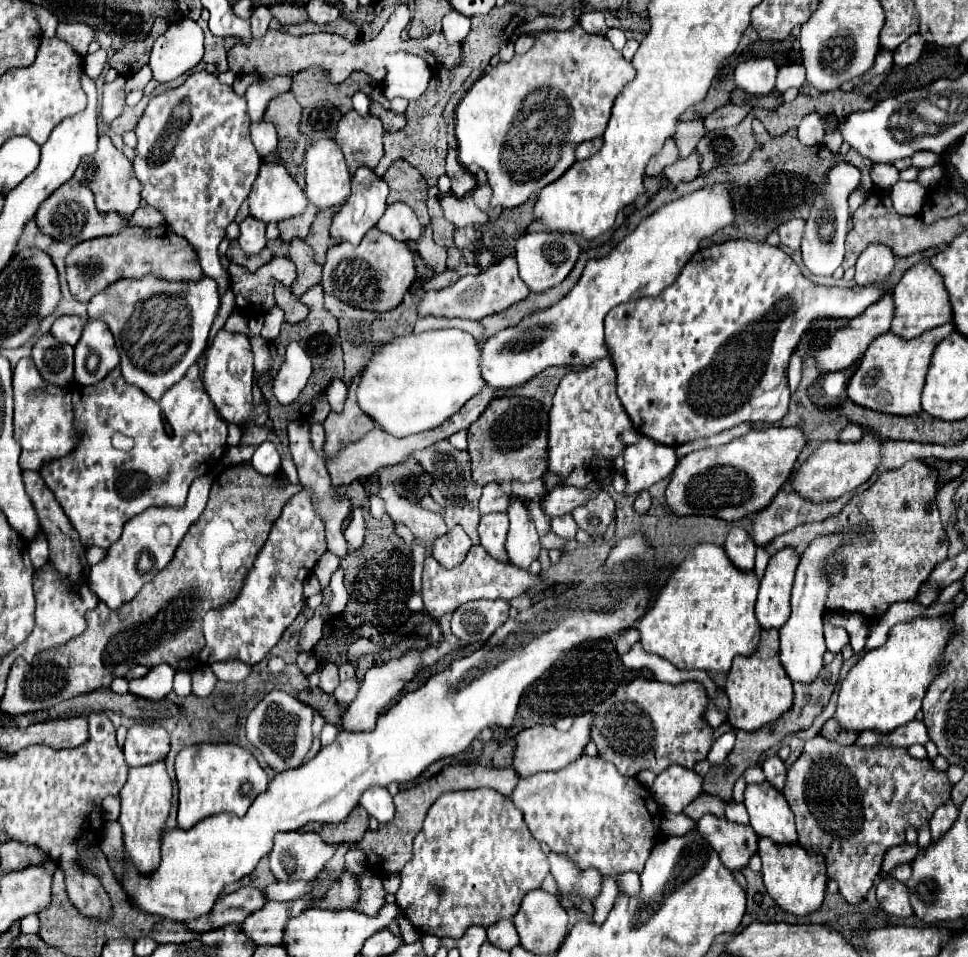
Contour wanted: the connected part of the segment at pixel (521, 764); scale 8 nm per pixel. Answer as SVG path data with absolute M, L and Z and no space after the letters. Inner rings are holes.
M585 712L581 716L575 716L573 726L567 732L561 732L555 726L543 726L543 724L537 724L533 728L525 728L517 736L517 750L513 756L513 768L521 776L531 776L531 774L545 772L545 770L565 768L567 764L571 764L583 756L585 746L591 742L593 720L595 720L595 712Z

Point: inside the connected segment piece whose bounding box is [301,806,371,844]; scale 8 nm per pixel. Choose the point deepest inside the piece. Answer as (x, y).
(353, 829)

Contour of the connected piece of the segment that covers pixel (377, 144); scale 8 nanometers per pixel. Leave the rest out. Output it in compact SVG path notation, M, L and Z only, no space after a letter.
M351 110L339 120L335 142L343 150L349 174L355 174L355 170L361 166L375 170L383 158L381 120L371 114L359 116L355 110Z

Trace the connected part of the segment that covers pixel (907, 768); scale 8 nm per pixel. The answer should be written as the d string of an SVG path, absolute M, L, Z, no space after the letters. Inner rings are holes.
M821 736L813 738L811 742L805 744L803 748L803 754L797 758L797 762L789 768L787 772L787 782L785 782L785 798L791 806L791 810L795 812L795 820L797 820L797 832L799 832L799 844L811 852L811 854L817 854L825 860L825 870L827 870L827 878L835 880L839 884L839 894L849 902L849 904L859 904L865 894L869 892L869 886L873 884L873 880L879 876L879 868L881 868L881 856L893 848L893 846L901 846L905 844L905 830L907 828L915 828L915 830L921 830L923 826L929 824L929 818L933 816L933 812L941 806L941 804L947 804L949 798L951 798L951 782L947 778L947 772L941 772L933 766L933 762L929 758L925 760L917 760L909 754L907 748L901 748L901 746L885 746L885 744L875 744L871 748L853 748L853 746L839 746L835 742L829 742L829 740L823 740Z

